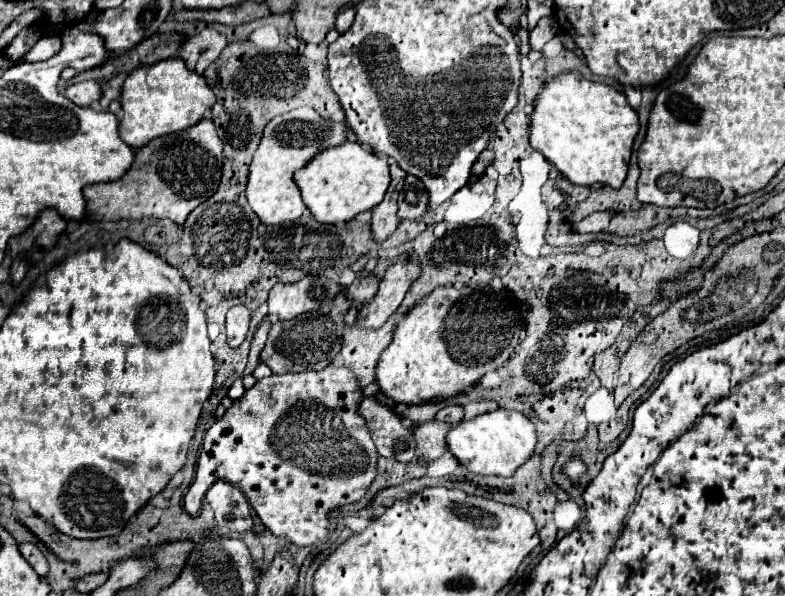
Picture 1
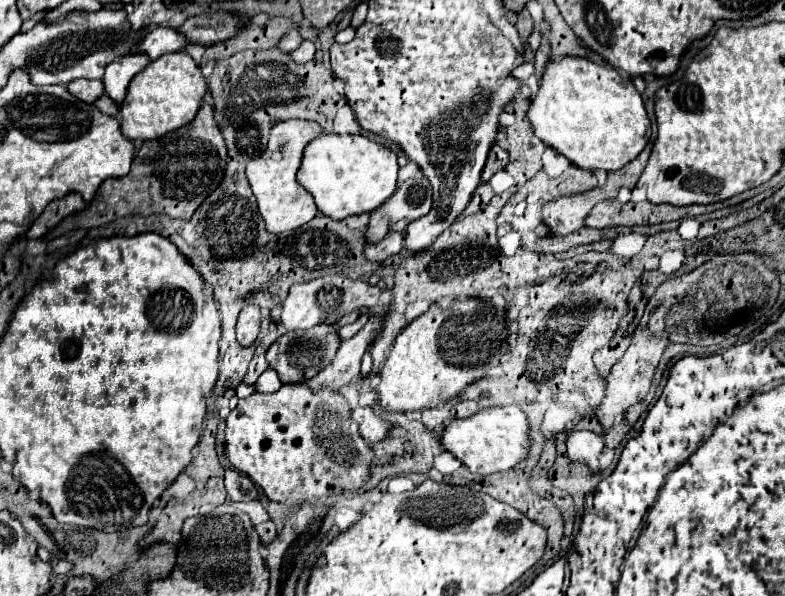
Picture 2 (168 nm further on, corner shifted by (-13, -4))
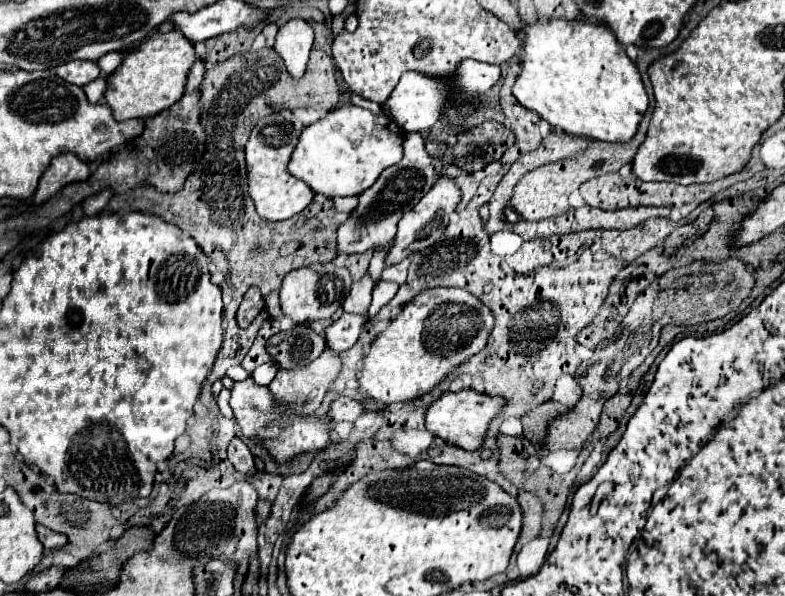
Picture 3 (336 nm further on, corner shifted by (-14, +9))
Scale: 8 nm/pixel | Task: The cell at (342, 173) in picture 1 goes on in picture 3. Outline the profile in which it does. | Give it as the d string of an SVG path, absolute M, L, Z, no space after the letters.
M350 105L330 111L326 117L308 125L292 153L288 171L324 197L360 195L370 189L380 173L402 159L402 131L388 115L372 115L368 109Z

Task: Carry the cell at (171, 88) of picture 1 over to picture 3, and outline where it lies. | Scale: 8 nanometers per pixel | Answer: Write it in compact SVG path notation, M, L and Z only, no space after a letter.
M170 31L166 35L154 33L146 37L140 47L122 61L120 69L106 77L106 101L114 111L114 119L148 119L178 103L184 97L188 73L196 61L194 45L180 31Z

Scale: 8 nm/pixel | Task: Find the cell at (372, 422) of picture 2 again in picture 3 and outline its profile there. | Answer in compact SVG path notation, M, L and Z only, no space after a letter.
M338 397L330 411L328 411L328 417L332 423L342 423L342 421L348 421L348 423L354 423L360 415L364 413L364 407L360 401L356 399L350 399L350 397Z

